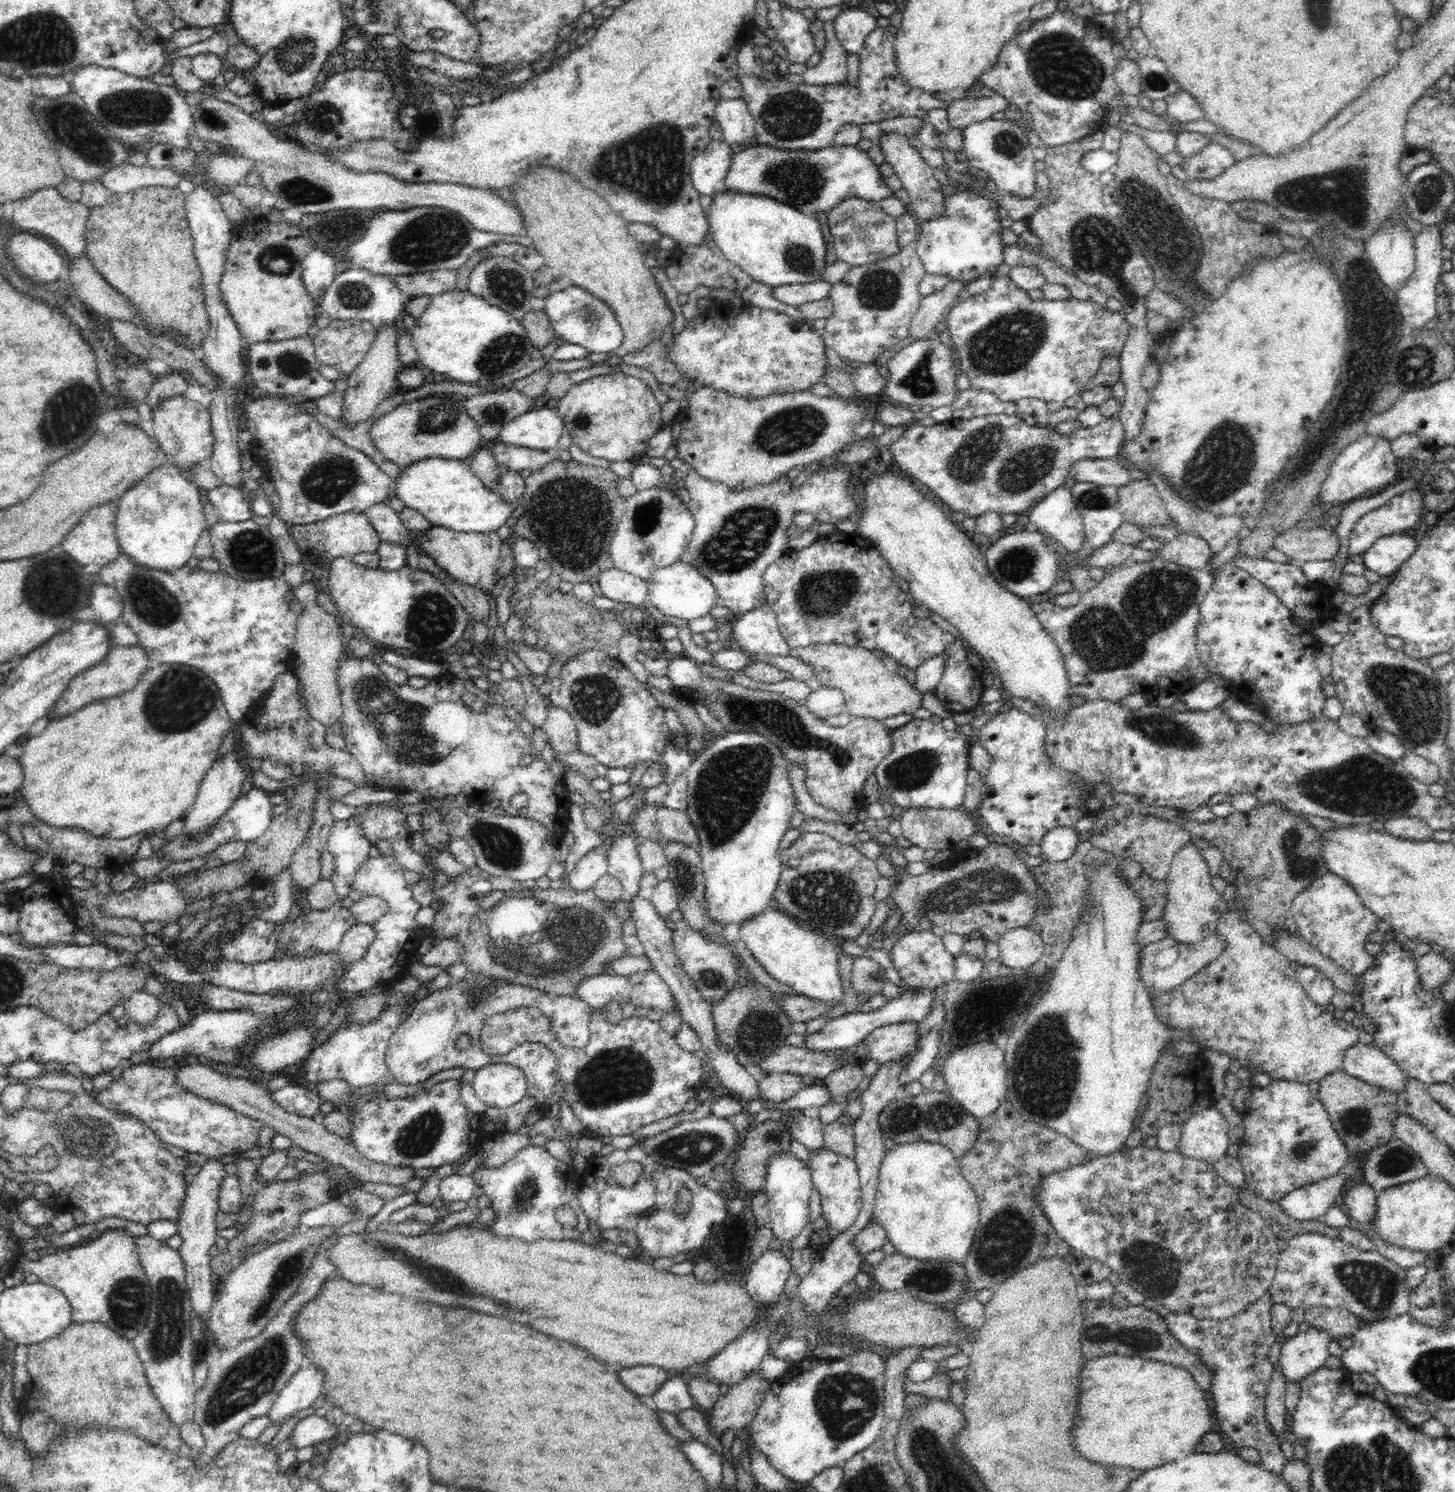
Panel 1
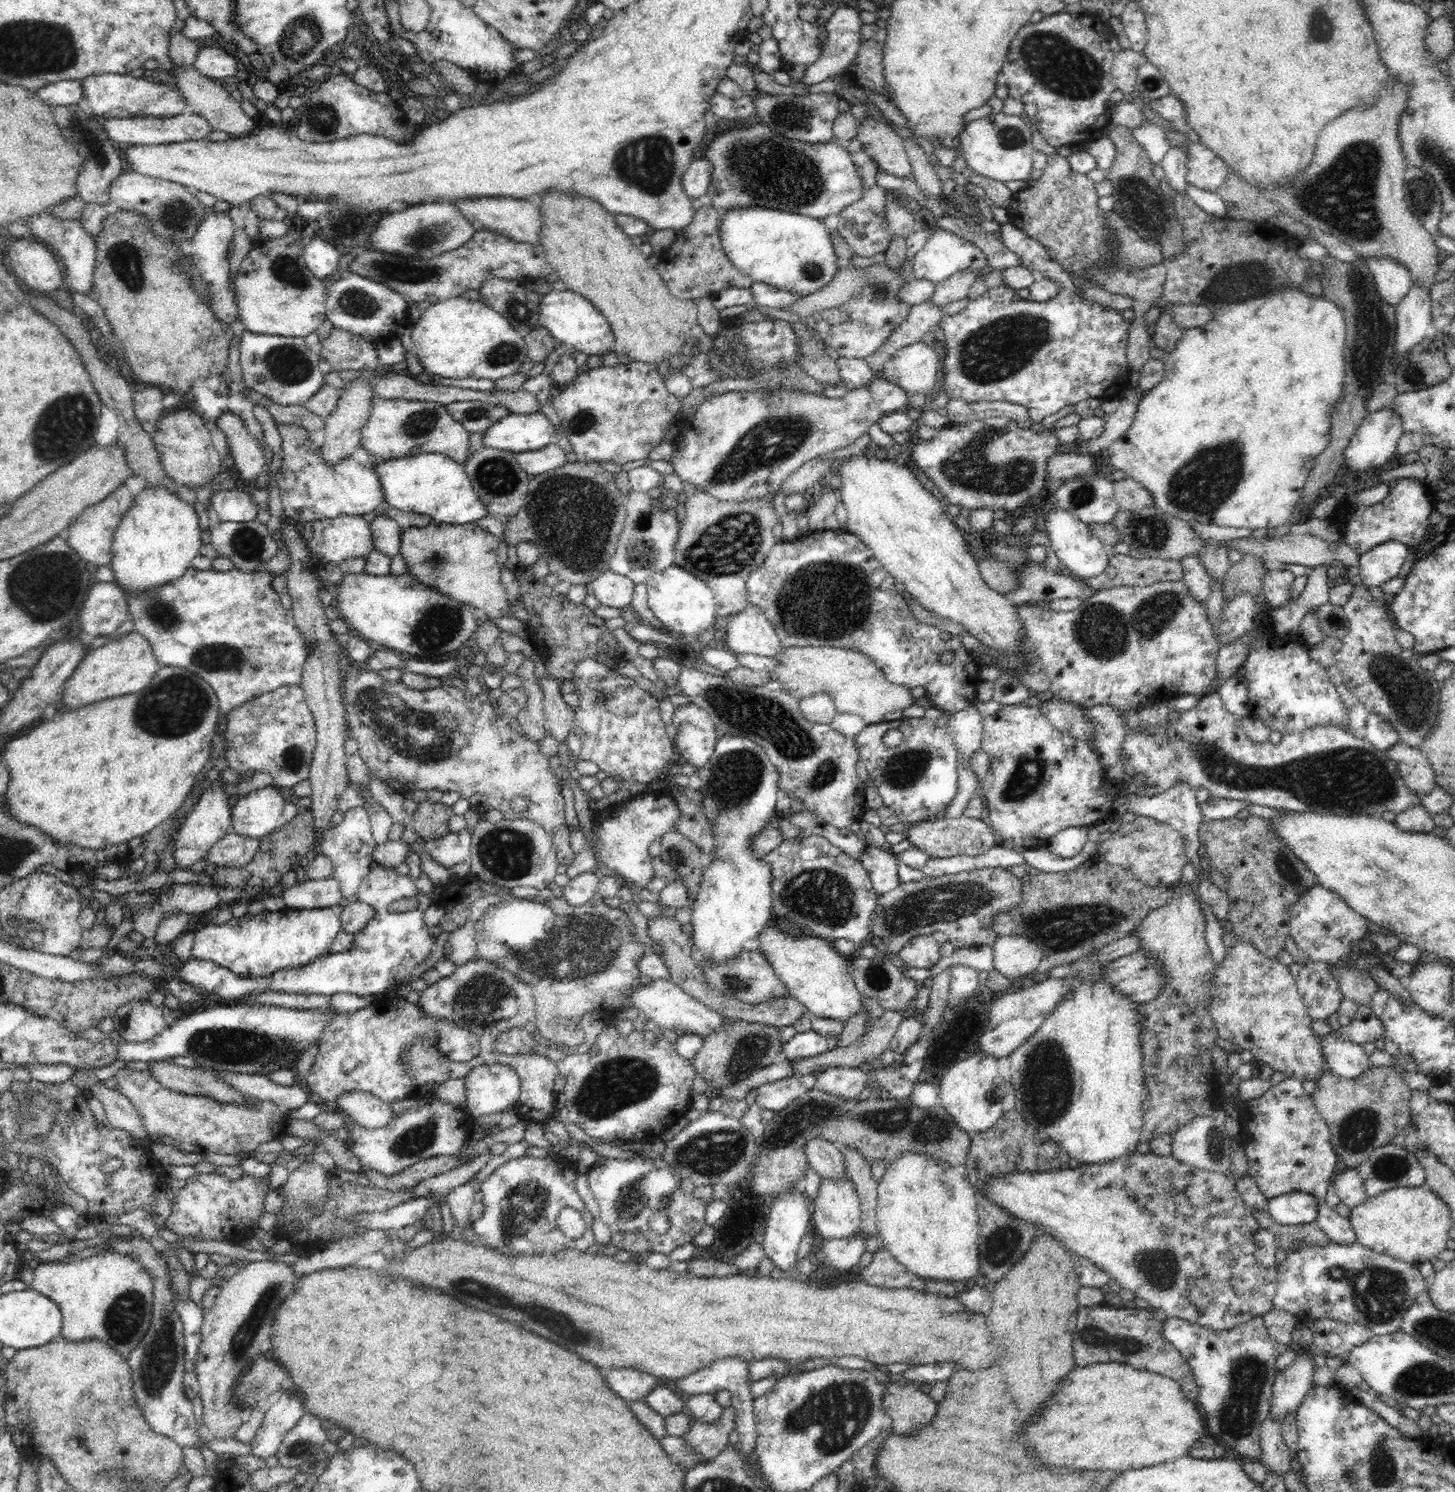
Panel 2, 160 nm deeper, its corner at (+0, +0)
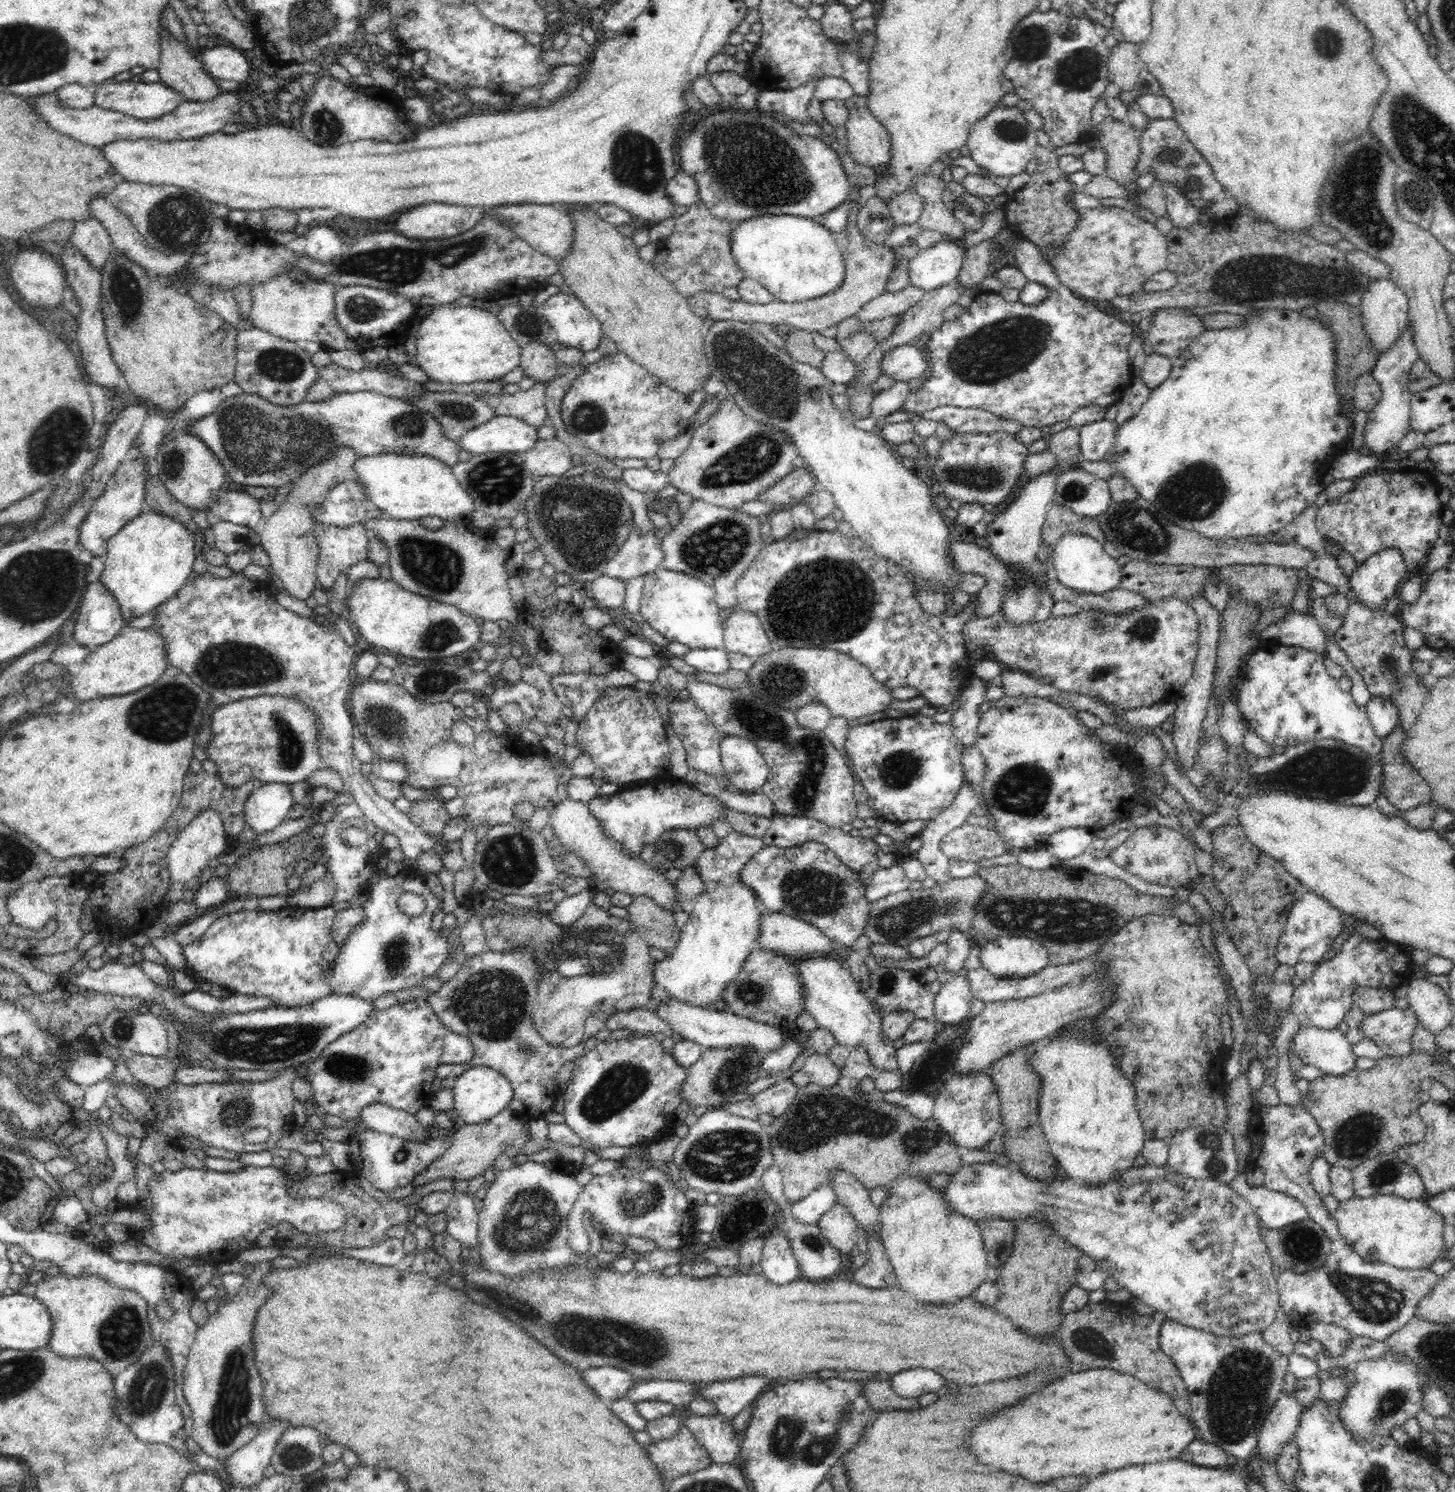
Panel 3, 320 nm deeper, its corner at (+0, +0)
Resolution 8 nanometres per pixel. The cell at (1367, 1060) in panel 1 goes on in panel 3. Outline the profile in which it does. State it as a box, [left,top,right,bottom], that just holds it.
[1289,1025,1356,1077]

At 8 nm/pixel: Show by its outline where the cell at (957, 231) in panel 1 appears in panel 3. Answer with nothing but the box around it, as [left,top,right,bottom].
[909,240,968,292]

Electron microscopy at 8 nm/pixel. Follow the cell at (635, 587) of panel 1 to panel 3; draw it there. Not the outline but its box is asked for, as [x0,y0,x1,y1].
[590,574,625,611]

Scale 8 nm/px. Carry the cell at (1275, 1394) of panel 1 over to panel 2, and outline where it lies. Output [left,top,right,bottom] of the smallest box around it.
[1259,1418,1294,1476]

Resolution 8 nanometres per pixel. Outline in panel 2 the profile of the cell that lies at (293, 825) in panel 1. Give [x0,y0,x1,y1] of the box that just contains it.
[212,808,315,896]

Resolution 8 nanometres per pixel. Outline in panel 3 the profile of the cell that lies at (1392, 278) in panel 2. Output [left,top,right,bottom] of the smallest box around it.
[1360,278,1409,356]

